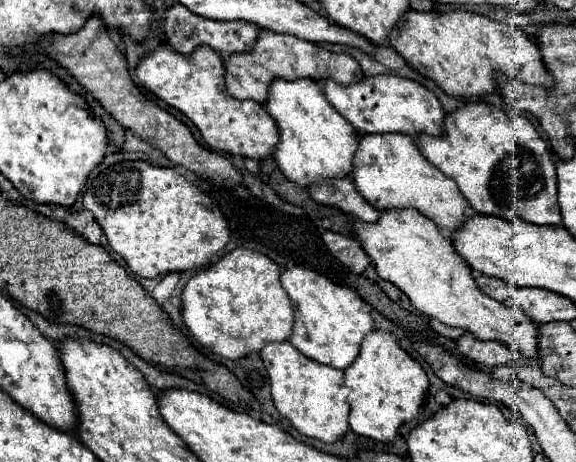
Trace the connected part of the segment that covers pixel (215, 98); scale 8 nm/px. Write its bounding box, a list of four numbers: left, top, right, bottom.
[135,43,279,159]

